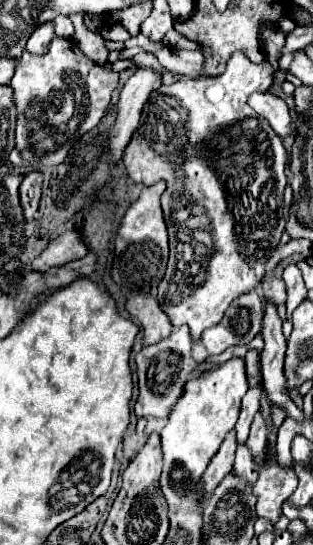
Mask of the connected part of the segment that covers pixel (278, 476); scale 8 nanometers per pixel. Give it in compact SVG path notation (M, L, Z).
M275 431L269 435L269 465L259 473L259 481L253 487L257 493L257 517L265 517L277 523L281 517L281 503L295 491L297 475L293 469L283 469L275 463Z

